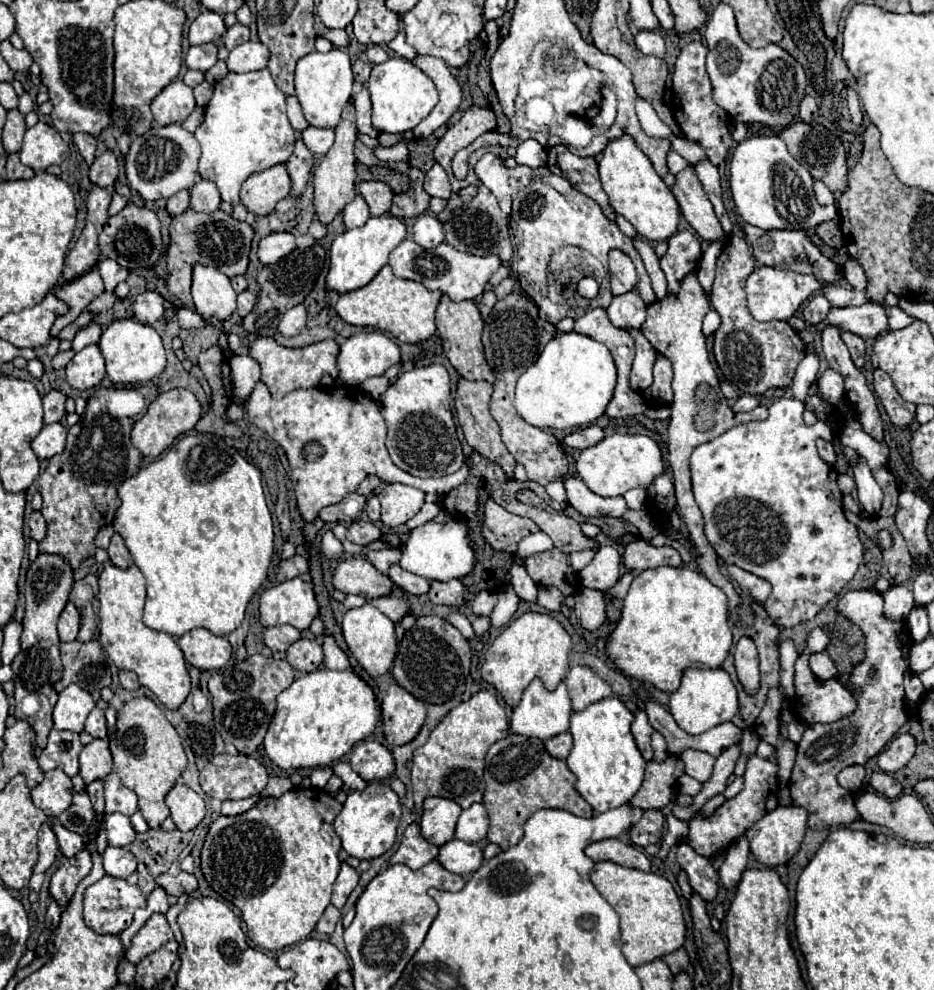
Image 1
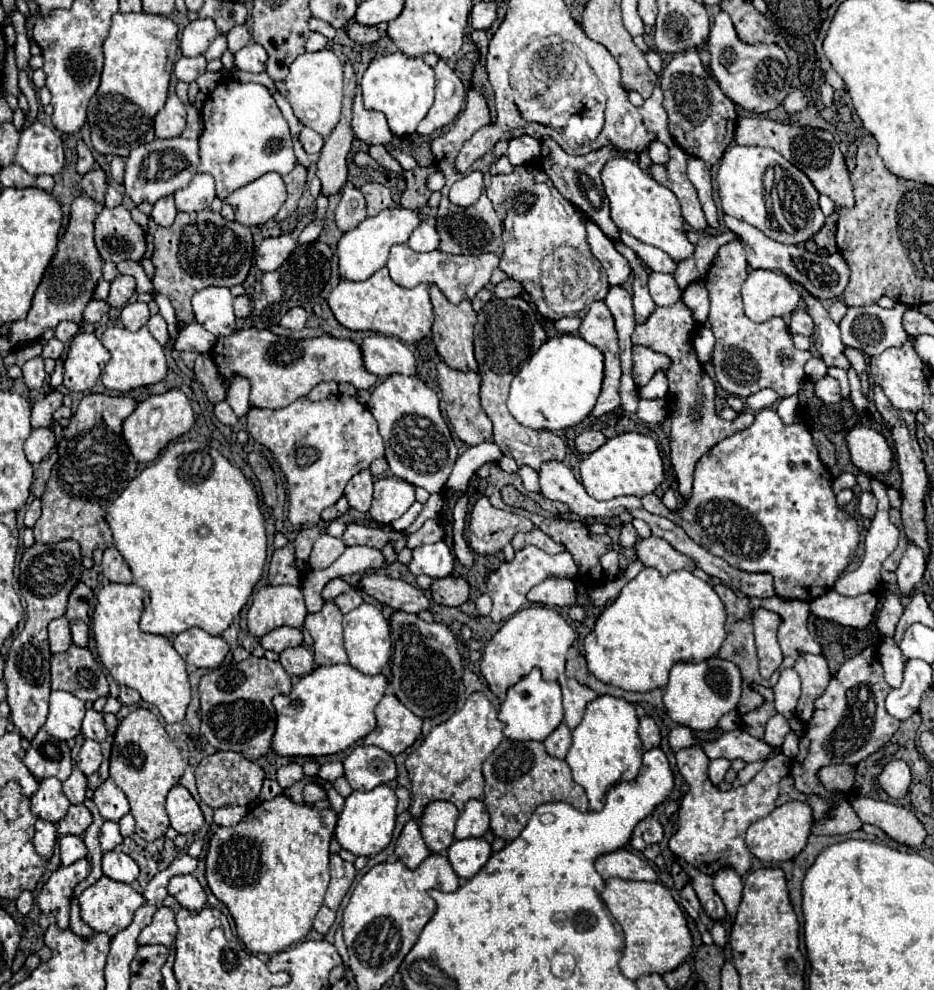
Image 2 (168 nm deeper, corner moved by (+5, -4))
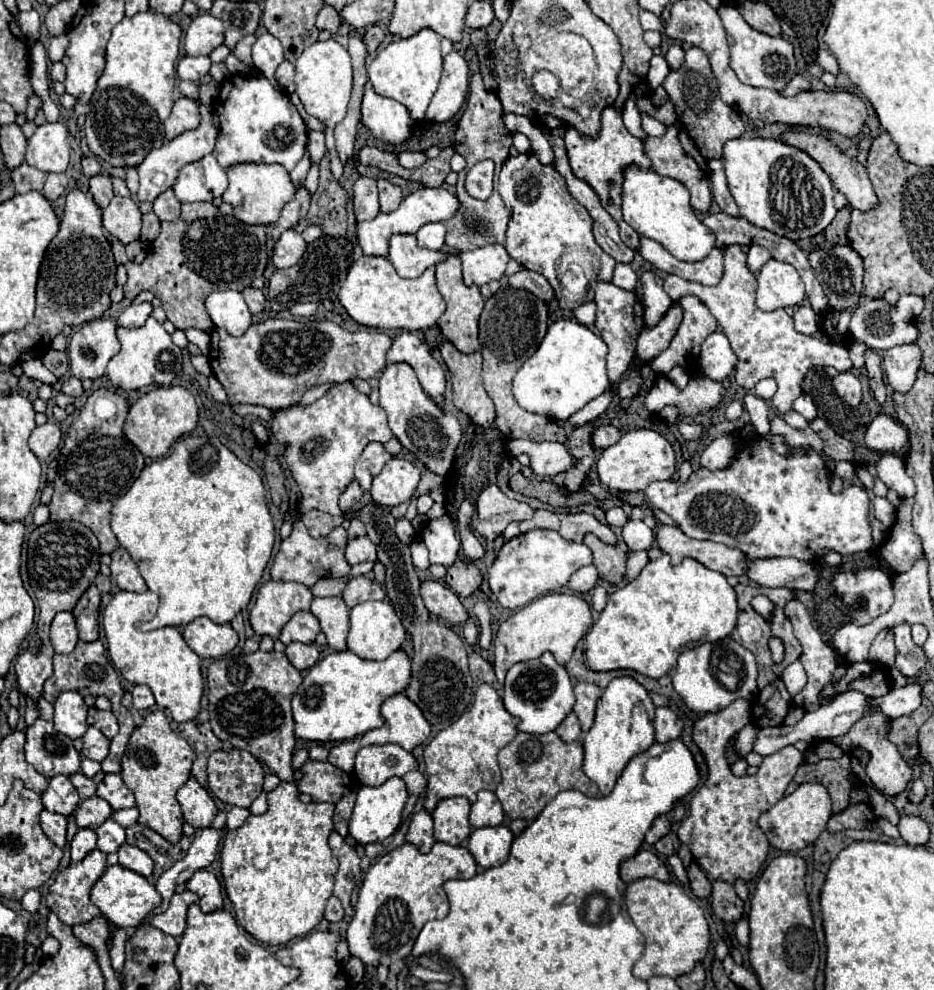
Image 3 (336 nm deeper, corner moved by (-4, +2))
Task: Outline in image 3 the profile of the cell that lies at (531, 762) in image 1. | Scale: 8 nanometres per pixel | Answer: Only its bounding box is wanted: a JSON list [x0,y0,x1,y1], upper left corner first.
[496,732,598,820]

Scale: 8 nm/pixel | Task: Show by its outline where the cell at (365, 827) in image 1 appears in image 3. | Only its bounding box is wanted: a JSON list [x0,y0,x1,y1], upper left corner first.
[350,778,408,844]

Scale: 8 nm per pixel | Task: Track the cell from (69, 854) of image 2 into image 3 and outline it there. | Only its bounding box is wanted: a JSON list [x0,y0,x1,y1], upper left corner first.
[72,828,96,862]

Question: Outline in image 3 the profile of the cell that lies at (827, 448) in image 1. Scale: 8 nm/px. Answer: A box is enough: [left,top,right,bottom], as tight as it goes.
[810,418,854,462]

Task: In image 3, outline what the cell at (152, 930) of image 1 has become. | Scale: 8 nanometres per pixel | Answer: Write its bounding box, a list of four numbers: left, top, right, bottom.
[150,890,200,936]

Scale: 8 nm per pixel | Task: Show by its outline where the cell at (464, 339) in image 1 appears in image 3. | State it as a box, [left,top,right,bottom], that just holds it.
[436,254,484,352]

